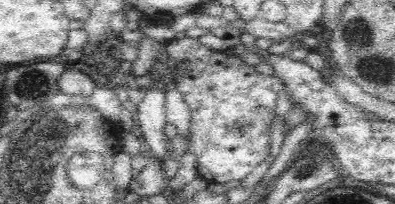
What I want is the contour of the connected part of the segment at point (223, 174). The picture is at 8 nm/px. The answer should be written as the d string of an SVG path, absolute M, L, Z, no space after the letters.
M194 38L173 39L165 43L165 48L166 55L172 60L174 87L184 98L190 110L187 152L196 159L200 178L222 185L233 180L244 181L270 156L273 125L277 120L276 100L278 100L282 81L278 77L260 74L235 54L228 56L228 52L215 52L204 48Z

